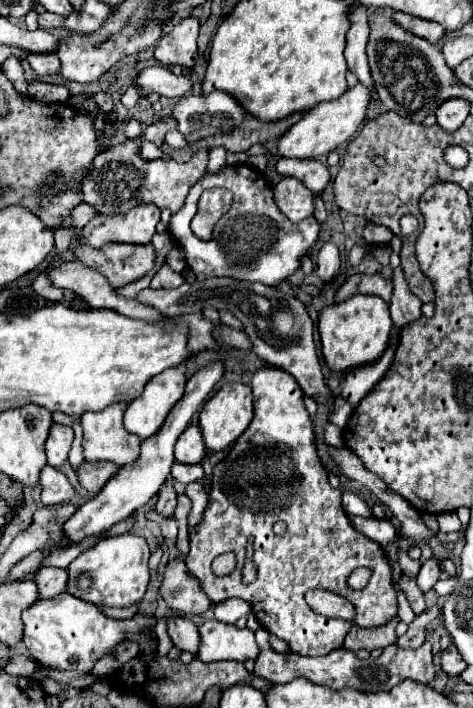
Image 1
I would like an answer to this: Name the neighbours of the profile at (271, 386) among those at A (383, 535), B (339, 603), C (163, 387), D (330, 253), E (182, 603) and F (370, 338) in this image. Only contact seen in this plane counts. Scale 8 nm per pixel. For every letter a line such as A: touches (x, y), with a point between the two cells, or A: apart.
A: touches (364, 533)
B: touches (326, 615)
C: apart
D: apart
E: touches (198, 581)
F: apart

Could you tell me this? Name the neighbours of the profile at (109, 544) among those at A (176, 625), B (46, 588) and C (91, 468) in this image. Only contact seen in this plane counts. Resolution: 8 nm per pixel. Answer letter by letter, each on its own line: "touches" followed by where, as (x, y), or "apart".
A: apart
B: touches (67, 579)
C: apart

